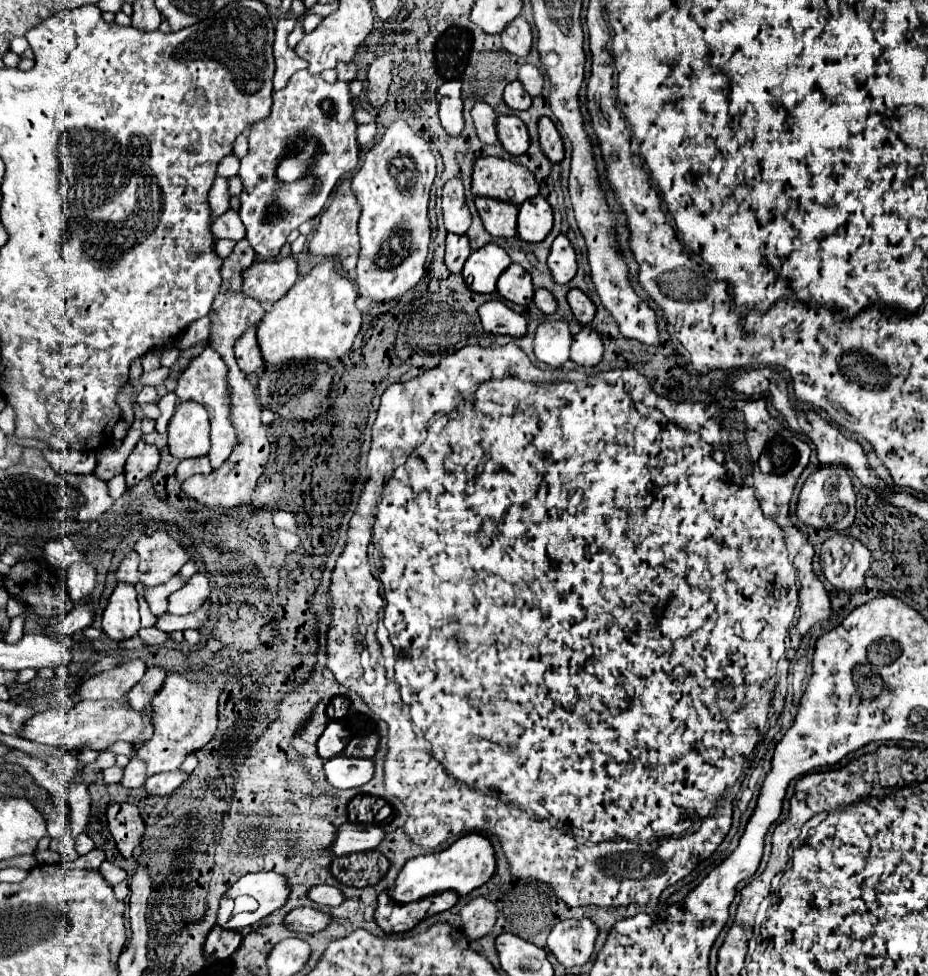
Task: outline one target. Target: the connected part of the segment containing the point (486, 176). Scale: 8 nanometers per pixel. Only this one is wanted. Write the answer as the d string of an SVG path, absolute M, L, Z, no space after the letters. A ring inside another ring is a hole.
M481 156L473 164L471 192L475 196L489 196L519 206L527 198L539 194L539 184L525 166L493 156Z

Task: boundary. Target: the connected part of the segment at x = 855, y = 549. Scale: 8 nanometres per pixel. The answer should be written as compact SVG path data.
M831 536L821 546L821 570L835 590L855 592L865 584L871 552L853 536Z

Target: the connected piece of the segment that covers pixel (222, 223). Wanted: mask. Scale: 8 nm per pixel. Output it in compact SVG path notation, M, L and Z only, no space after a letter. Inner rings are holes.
M227 210L219 218L215 218L211 232L215 234L215 238L231 238L235 242L245 238L245 226L241 226L241 218L235 210Z

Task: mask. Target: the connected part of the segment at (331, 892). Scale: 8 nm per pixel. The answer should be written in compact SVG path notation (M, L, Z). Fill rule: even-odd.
M313 886L313 890L309 890L309 898L327 906L339 906L343 902L343 894L335 886Z

